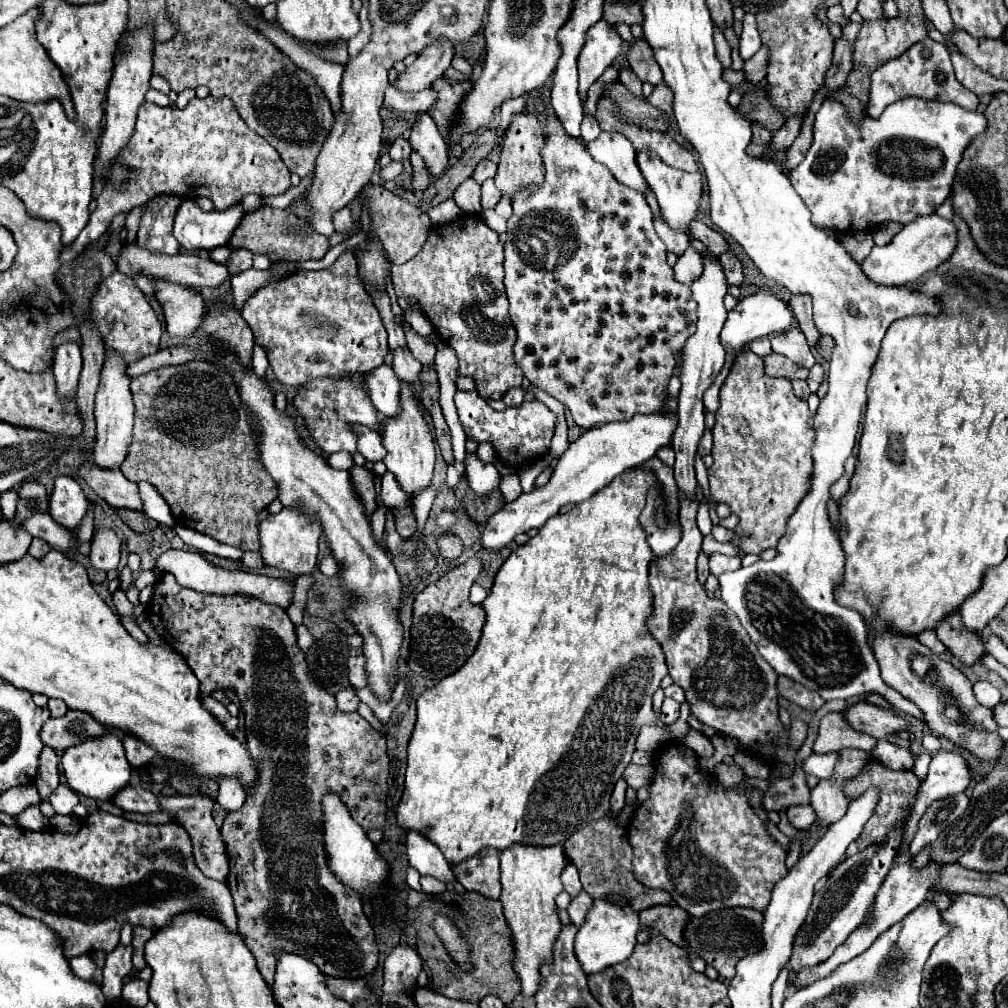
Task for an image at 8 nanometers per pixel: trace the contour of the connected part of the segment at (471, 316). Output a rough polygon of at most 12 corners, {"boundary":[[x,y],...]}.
{"boundary":[[479,215],[391,267],[481,397],[521,387],[503,243]]}

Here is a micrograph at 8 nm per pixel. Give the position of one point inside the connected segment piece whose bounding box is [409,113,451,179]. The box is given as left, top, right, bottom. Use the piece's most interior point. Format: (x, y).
(425, 138)

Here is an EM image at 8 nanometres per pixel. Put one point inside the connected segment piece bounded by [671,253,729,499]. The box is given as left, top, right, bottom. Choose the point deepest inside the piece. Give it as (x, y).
(701, 358)

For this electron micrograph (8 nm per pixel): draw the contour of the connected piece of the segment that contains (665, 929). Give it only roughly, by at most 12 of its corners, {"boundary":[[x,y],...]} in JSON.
{"boundary":[[649,907],[641,923],[675,945],[685,947],[681,931],[687,913],[673,907]]}

